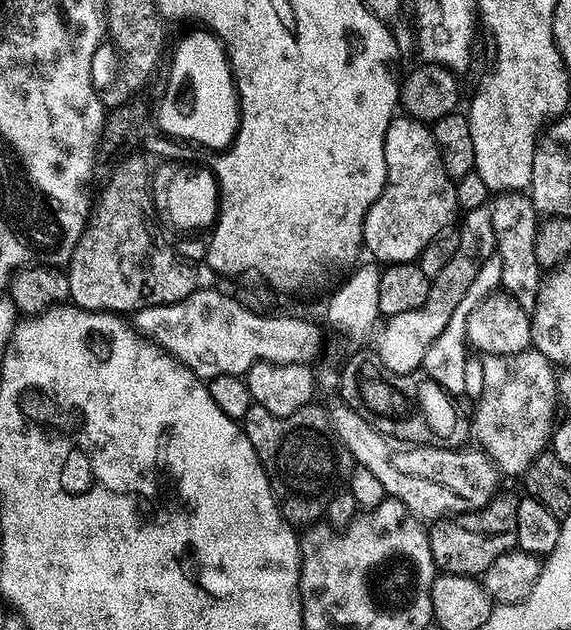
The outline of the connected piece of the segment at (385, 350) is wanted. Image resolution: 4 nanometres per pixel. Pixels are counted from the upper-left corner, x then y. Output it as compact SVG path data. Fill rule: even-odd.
M490 208L469 209L462 214L462 217L463 226L458 226L457 229L459 238L455 258L445 263L445 267L441 267L439 274L431 278L429 299L425 299L421 307L401 311L399 315L386 318L378 326L379 338L375 341L374 356L381 363L385 363L389 371L415 375L415 372L418 374L422 370L425 351L433 347L441 331L445 331L449 319L453 319L453 311L457 311L461 299L465 299L465 291L469 291L469 283L477 279L477 271L481 271L481 263L485 263L485 259L496 256Z

